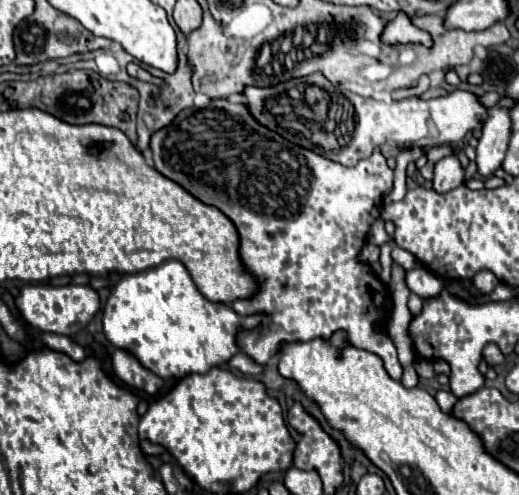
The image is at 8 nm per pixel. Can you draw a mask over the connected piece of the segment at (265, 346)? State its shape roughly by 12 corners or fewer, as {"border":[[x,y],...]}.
{"border":[[183,109],[155,169],[217,207],[257,283],[239,347],[331,339],[383,359],[387,289],[357,261],[393,169]]}

